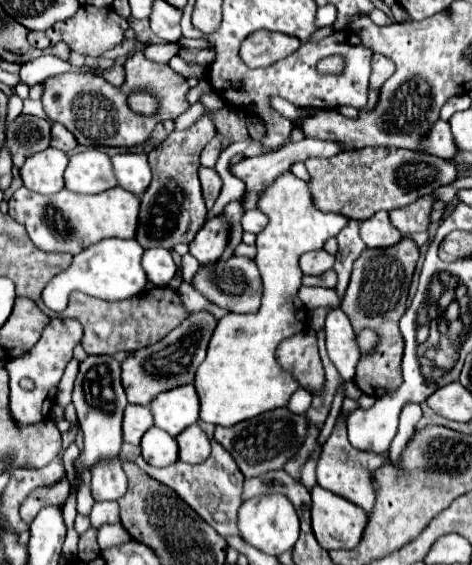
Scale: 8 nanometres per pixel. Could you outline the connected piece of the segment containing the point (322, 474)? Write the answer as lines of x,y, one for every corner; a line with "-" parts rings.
345,415
337,417
337,423
333,427
331,437
327,439
327,443
323,445
319,463
317,463
317,481
323,489
341,495
345,499
349,499
351,503
359,505
365,509
365,513
369,513
373,509
375,503
375,485
371,481
371,473
375,467
381,467
389,461
389,451
387,453
369,453
369,451
359,451
355,447
351,447
349,439
347,439
347,429
345,429

